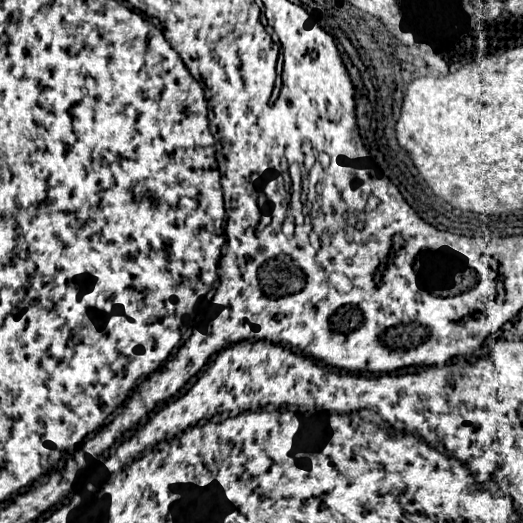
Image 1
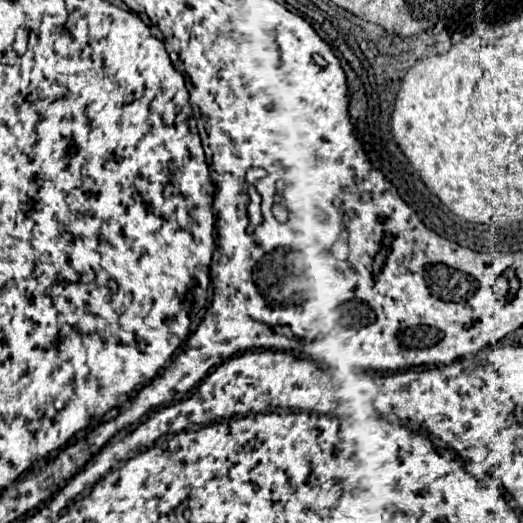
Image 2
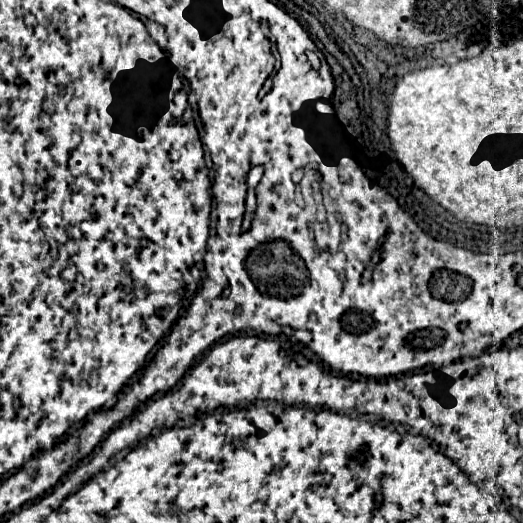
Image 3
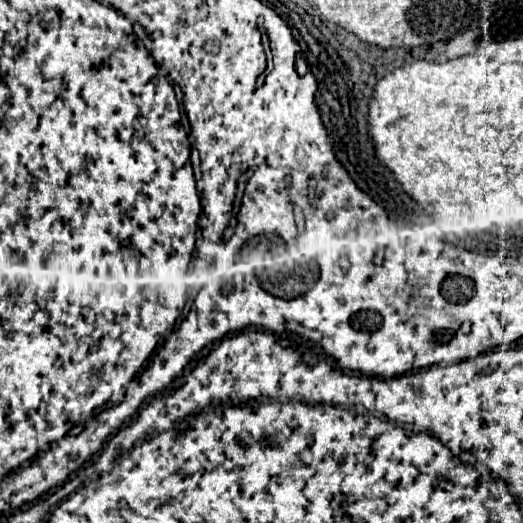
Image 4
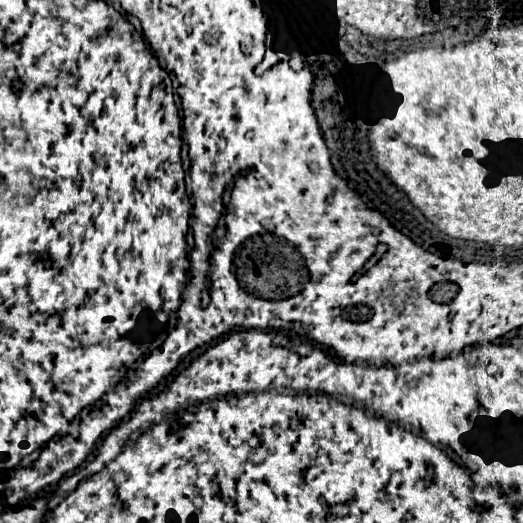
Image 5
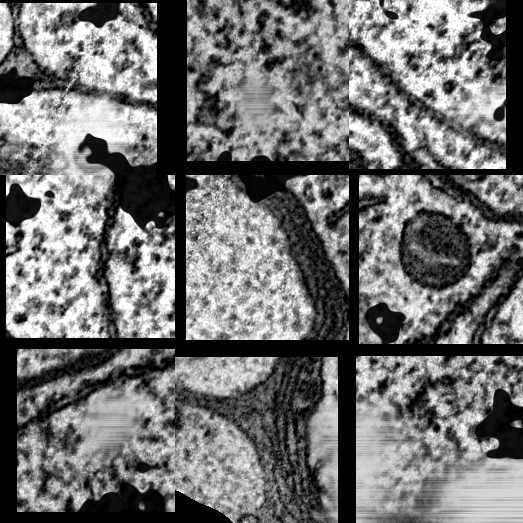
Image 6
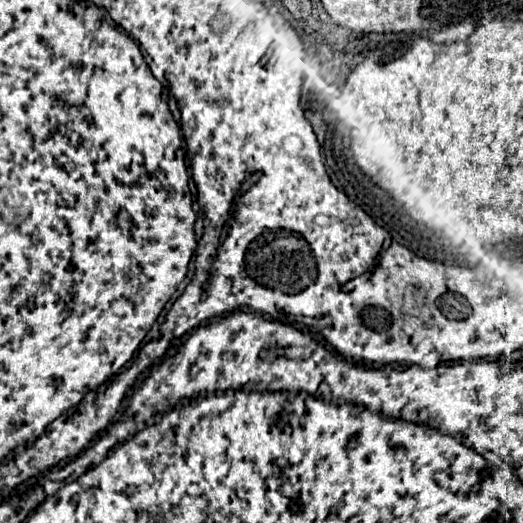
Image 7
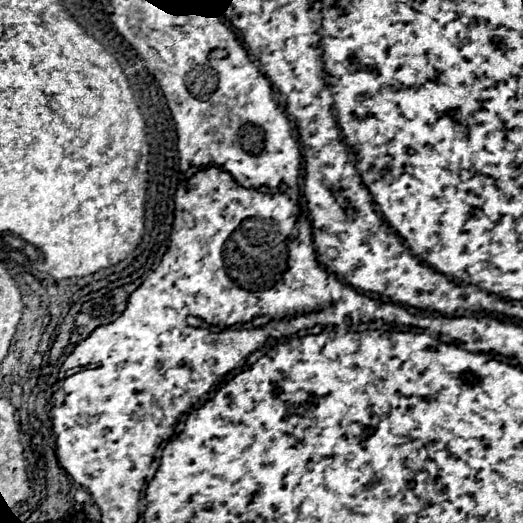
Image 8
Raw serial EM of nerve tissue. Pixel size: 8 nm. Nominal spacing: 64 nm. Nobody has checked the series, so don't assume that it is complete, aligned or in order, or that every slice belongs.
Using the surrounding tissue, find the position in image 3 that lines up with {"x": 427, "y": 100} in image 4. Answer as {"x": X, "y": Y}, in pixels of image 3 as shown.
{"x": 435, "y": 100}

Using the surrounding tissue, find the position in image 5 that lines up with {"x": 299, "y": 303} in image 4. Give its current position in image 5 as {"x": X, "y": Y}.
{"x": 289, "y": 303}

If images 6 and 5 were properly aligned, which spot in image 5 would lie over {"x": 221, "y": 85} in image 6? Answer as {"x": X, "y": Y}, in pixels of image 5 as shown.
{"x": 82, "y": 145}

